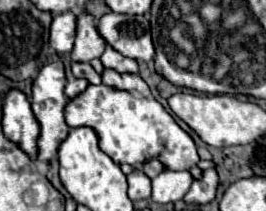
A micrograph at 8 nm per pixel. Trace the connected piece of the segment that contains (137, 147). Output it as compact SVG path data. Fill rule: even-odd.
M88 85L82 95L70 99L66 105L66 123L70 127L92 127L100 137L100 149L118 165L140 165L148 159L160 159L164 169L184 171L200 161L194 139L156 99L136 97L128 91L116 91L106 85Z

